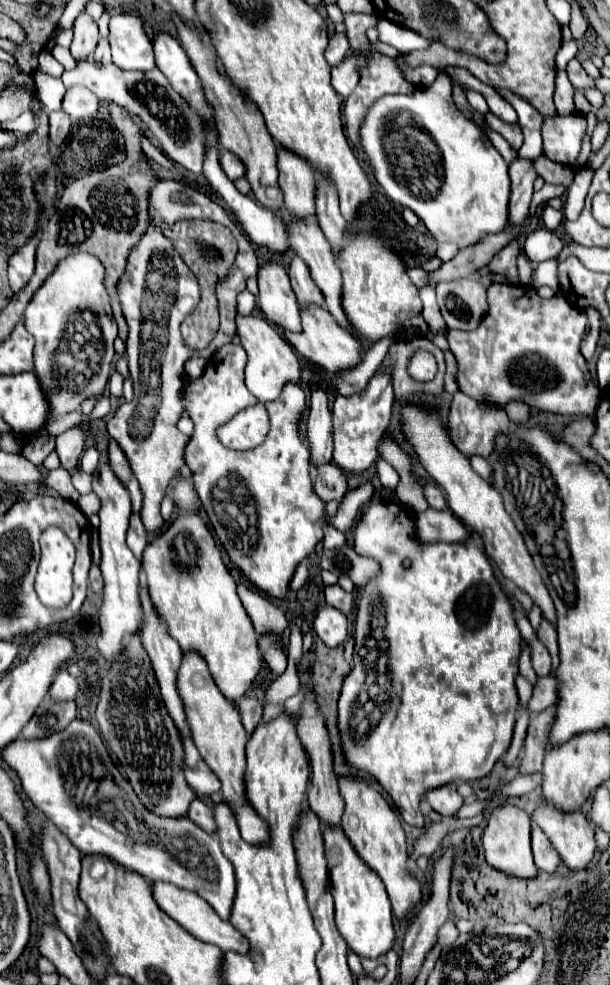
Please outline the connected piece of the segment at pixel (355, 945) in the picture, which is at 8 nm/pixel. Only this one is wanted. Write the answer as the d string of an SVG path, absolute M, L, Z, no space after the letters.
M341 828L323 830L325 854L329 862L329 878L331 878L331 894L335 898L335 924L341 936L345 938L351 952L361 958L379 958L389 952L395 944L395 928L391 920L391 902L381 878L365 866L365 862L357 856L351 842L345 838Z

